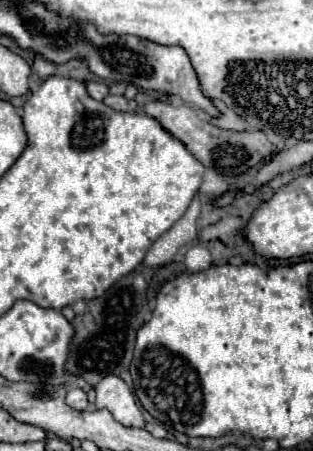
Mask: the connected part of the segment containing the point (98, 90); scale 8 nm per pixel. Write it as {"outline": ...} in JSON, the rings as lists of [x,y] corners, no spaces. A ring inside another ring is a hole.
{"outline":[[[89,81],[87,83],[87,91],[97,101],[103,101],[109,95],[109,87],[105,83],[101,83],[101,81]]]}

